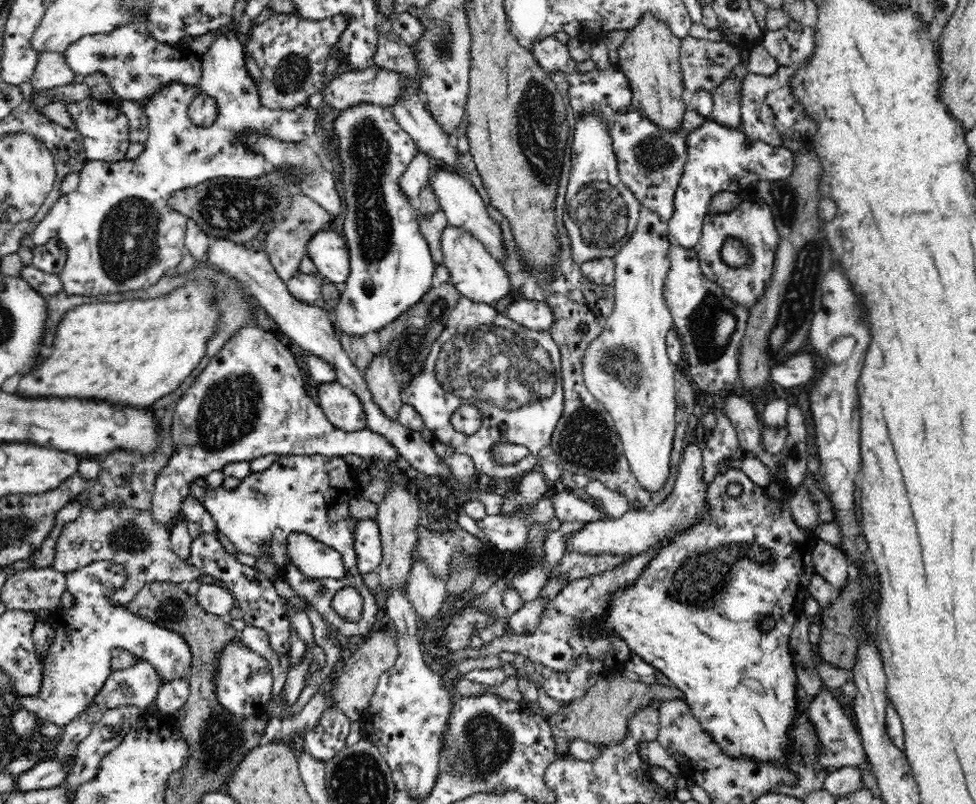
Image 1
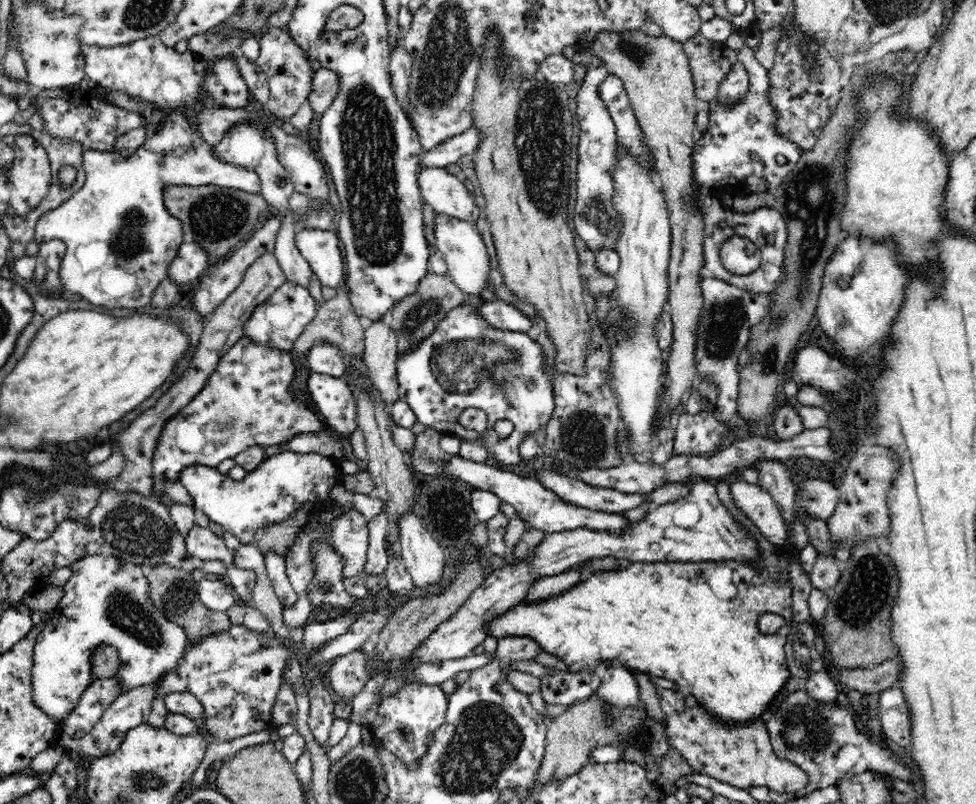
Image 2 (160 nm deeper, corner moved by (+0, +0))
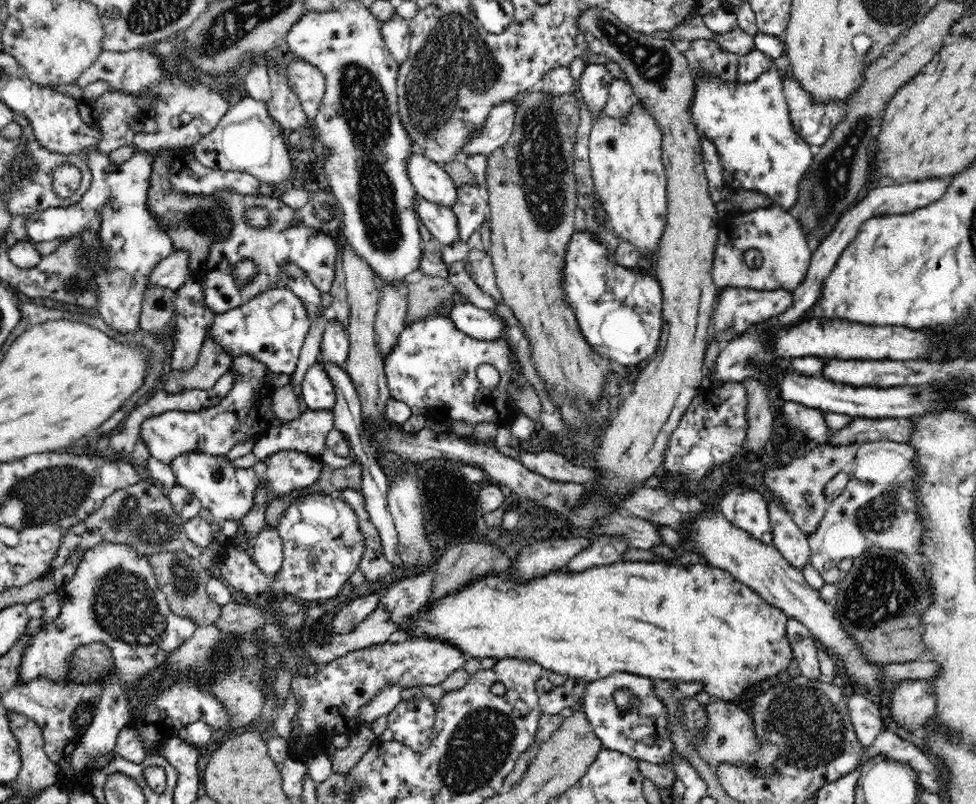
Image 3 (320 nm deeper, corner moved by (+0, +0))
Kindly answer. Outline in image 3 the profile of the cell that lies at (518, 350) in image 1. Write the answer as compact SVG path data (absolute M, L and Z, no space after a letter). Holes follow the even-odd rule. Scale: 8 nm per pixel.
M445 313L438 316L421 320L405 326L398 336L398 340L392 350L383 358L384 370L392 397L407 404L411 408L411 414L423 414L432 421L438 421L443 426L448 422L466 422L469 426L476 426L480 423L496 423L500 420L512 422L516 415L521 415L520 409L514 405L511 395L506 388L511 383L522 384L526 380L522 377L520 368L515 368L515 362L511 360L511 350L505 338L496 340L482 340L464 333L458 329L452 317ZM480 364L491 364L500 373L500 384L498 388L490 390L480 384L477 377L477 370Z

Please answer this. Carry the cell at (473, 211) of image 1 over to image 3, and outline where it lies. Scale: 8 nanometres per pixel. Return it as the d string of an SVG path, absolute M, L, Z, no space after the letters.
M412 152L408 160L408 171L418 195L427 202L451 208L456 200L457 186L440 164L420 152Z

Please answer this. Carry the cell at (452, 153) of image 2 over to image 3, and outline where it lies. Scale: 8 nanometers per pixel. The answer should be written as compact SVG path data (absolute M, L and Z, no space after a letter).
M509 100L497 104L493 110L490 110L484 125L464 144L460 152L463 158L478 153L488 155L494 153L500 145L506 144L507 137L511 133L512 117L515 116L515 112L515 106Z

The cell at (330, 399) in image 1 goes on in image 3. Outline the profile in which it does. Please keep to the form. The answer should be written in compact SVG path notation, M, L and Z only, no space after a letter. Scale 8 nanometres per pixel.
M321 362L313 364L301 383L300 394L307 409L316 411L332 411L337 402L337 393L329 373Z

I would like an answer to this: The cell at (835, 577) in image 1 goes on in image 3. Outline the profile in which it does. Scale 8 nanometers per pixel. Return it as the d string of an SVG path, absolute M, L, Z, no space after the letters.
M860 443L840 446L818 444L804 458L793 458L791 463L785 467L766 470L764 476L761 477L762 484L768 488L772 499L778 500L790 513L800 531L806 536L812 536L818 530L829 506L825 499L826 484L834 476L848 469L860 446Z

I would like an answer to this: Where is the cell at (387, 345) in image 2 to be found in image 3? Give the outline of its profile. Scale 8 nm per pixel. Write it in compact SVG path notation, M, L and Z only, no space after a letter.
M404 285L401 287L384 286L381 290L383 290L382 299L377 308L374 330L376 345L384 358L392 350L398 336L404 330L408 299L406 299L406 294L402 294Z

